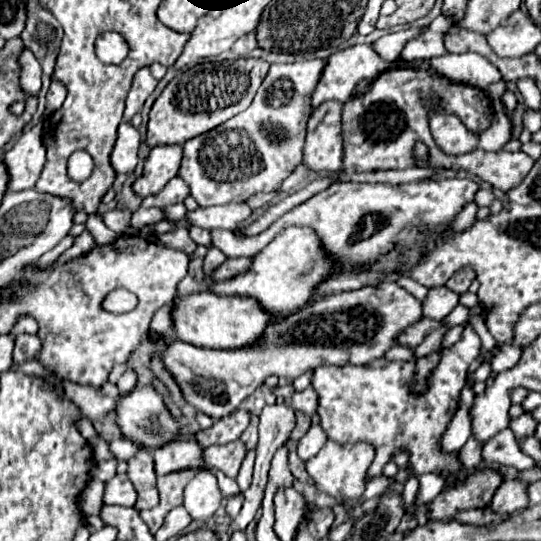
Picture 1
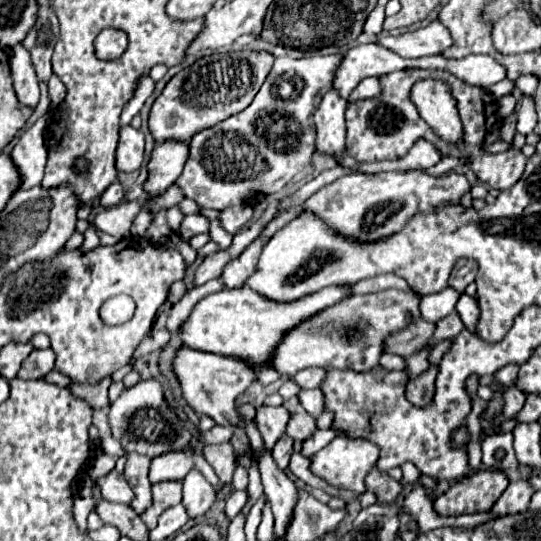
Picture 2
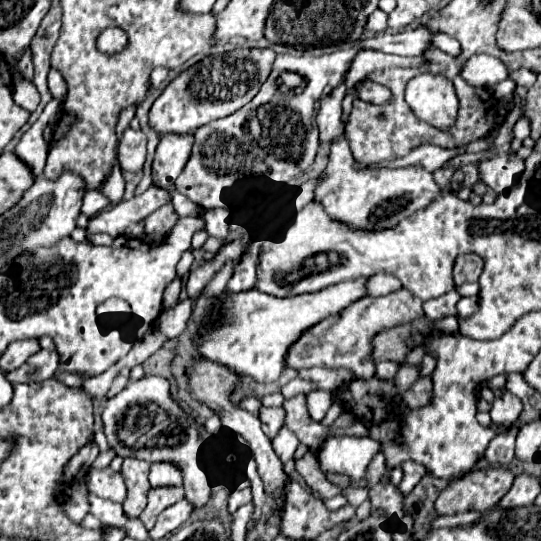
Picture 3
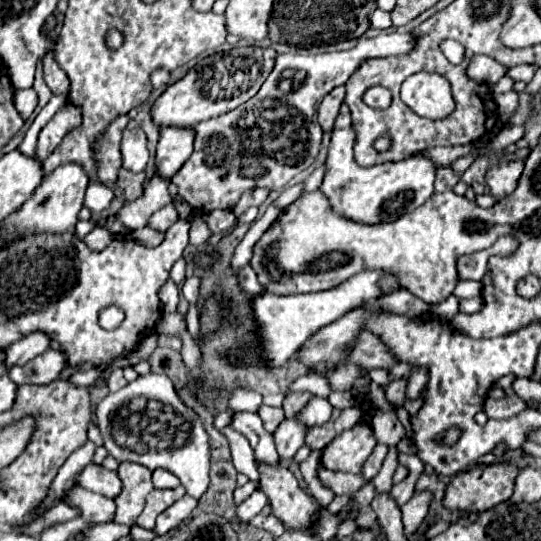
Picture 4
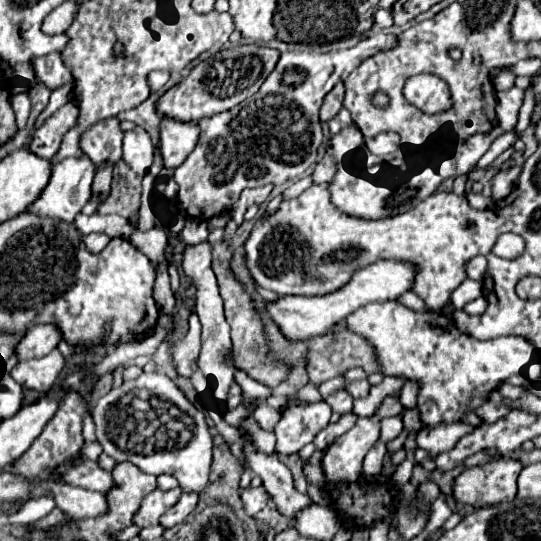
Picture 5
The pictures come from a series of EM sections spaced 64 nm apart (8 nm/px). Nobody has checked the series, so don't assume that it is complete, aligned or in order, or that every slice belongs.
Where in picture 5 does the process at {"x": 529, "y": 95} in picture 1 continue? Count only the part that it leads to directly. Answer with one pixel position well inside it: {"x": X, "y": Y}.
{"x": 527, "y": 68}

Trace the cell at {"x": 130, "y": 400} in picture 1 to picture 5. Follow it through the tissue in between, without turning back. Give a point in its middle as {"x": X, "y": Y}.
{"x": 174, "y": 438}

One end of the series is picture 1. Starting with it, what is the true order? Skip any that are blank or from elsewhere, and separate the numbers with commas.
1, 2, 3, 4, 5

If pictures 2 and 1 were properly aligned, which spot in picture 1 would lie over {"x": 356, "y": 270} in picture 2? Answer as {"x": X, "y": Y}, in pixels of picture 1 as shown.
{"x": 352, "y": 272}

